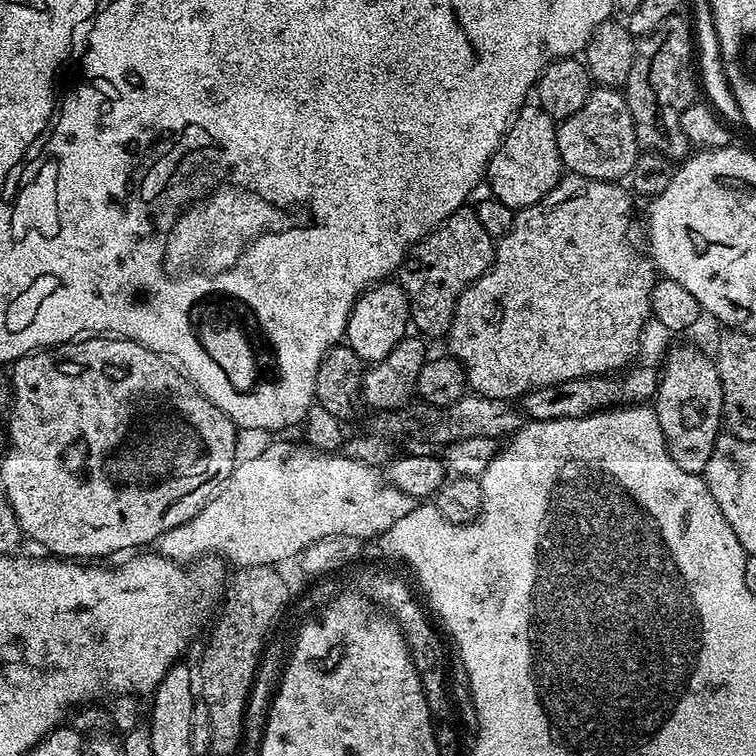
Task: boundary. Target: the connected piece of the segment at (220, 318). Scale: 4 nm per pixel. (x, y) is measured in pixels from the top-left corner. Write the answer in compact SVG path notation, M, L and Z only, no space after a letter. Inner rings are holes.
M200 292L192 304L188 304L188 332L194 342L194 350L202 354L202 362L211 370L219 370L220 376L236 396L252 396L267 384L282 382L280 356L276 344L260 320L260 312L236 296L236 292Z

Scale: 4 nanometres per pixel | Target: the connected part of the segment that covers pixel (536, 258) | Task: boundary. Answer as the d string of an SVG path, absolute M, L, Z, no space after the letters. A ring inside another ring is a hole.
M568 174L560 179L537 204L531 204L530 207L521 208L516 212L511 230L495 245L491 268L483 272L456 299L452 324L446 333L449 348L447 351L463 366L464 373L468 375L468 388L475 395L512 402L523 397L525 392L533 392L535 388L542 386L570 382L583 376L615 373L629 363L627 360L632 355L635 357L639 353L640 335L646 322L652 316L651 294L658 279L658 273L652 267L651 259L641 249L640 253L632 245L631 199L633 200L633 197L623 183Z

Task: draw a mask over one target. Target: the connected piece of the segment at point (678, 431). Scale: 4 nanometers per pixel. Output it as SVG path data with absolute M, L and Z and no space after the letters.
M678 344L669 347L662 361L654 407L670 458L674 458L682 470L703 474L710 462L714 442L722 435L722 382L716 361L709 353L707 356L702 349L692 344Z

